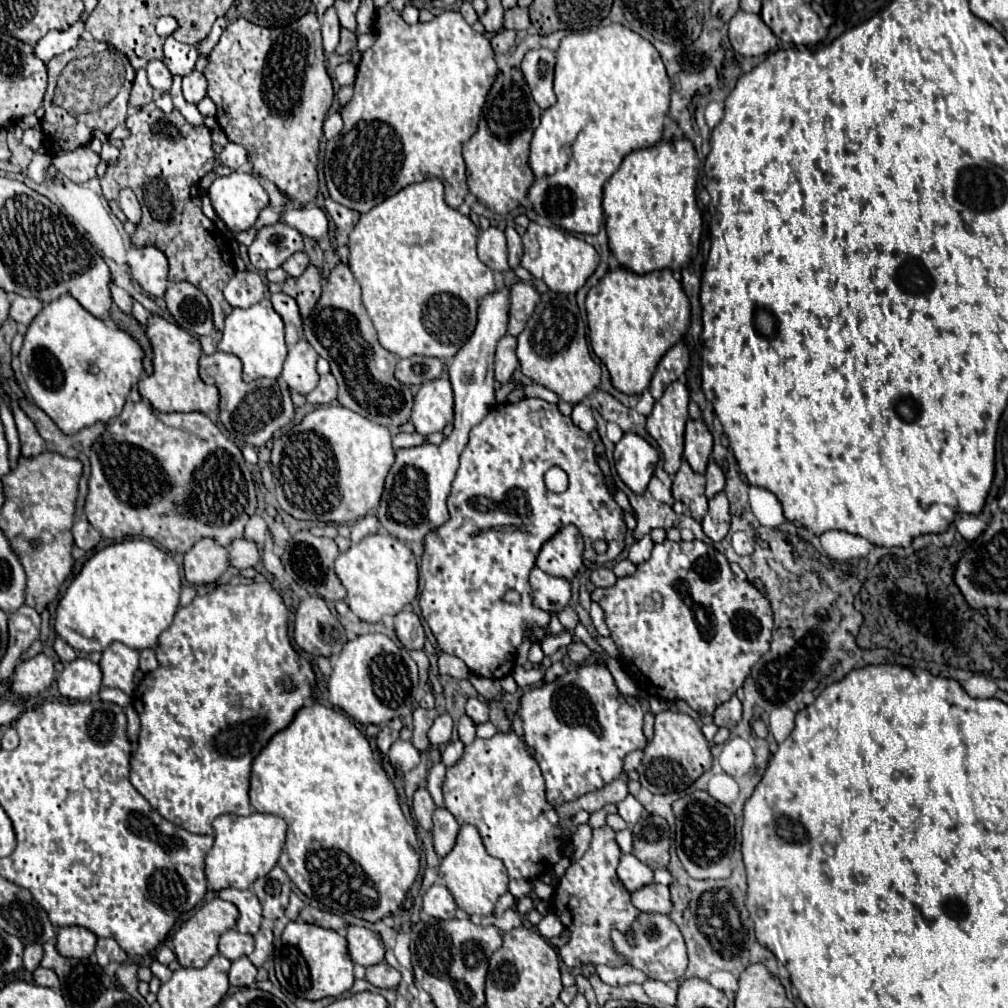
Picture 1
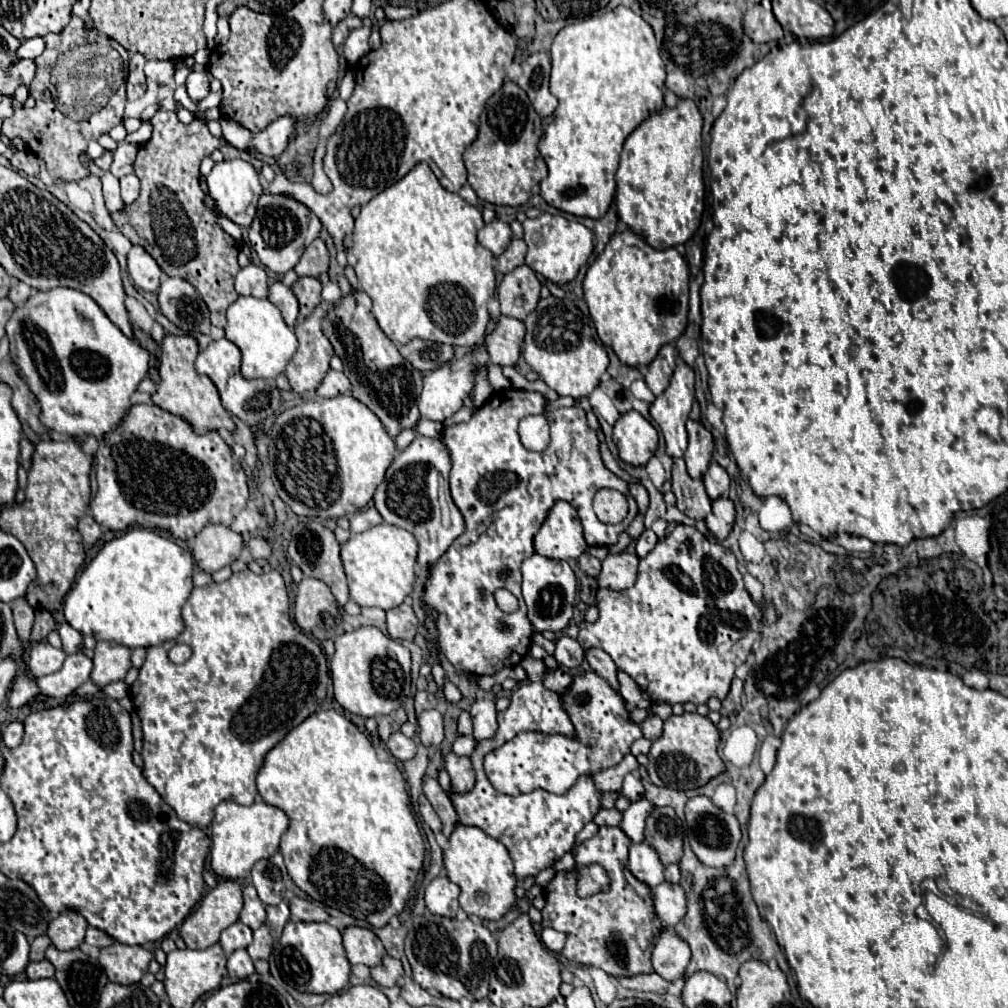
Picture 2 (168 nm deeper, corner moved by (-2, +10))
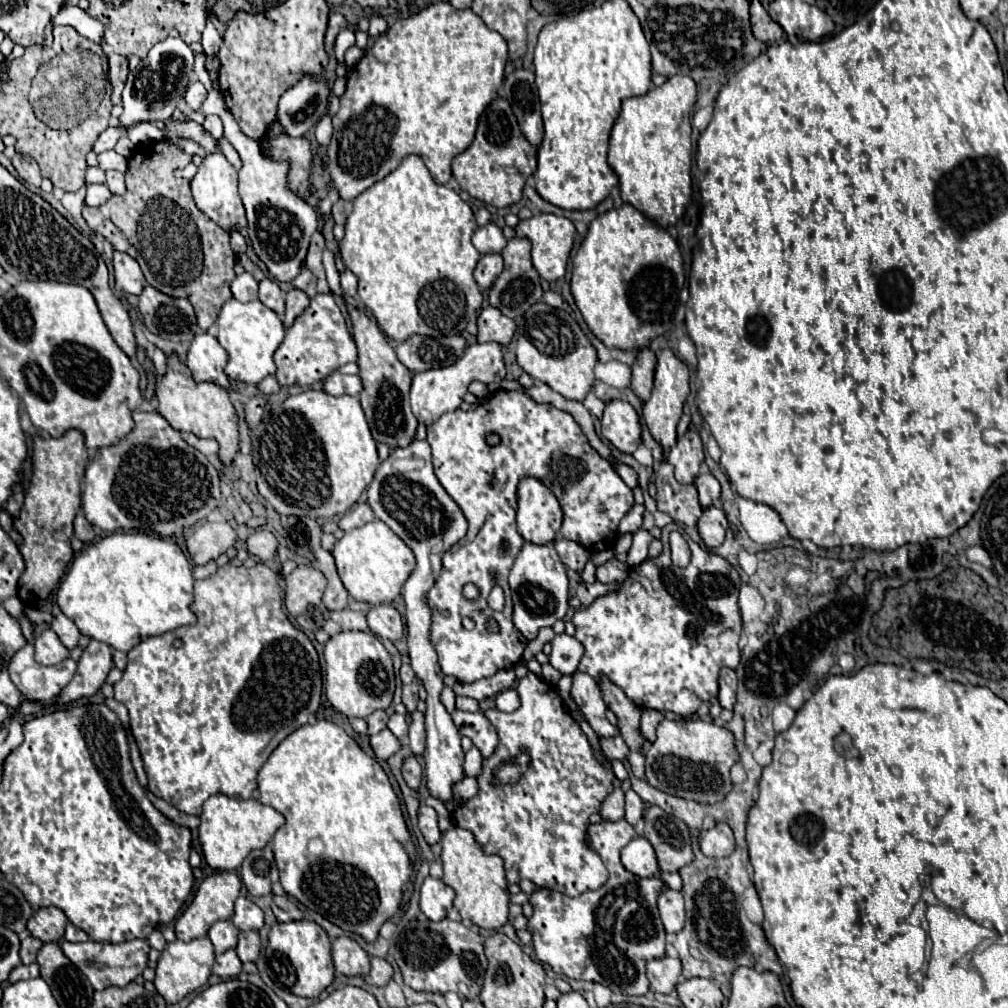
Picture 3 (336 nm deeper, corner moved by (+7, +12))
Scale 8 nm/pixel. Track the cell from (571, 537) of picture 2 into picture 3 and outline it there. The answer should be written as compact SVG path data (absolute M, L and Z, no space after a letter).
M524 477L518 483L518 533L538 545L552 543L562 525L562 509L548 487L534 477Z

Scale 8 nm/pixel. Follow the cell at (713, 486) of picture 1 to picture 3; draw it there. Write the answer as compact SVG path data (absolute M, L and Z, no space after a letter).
M702 473L696 477L694 481L698 495L700 495L700 505L706 509L710 505L714 505L720 497L720 483L716 481L716 477L712 473Z

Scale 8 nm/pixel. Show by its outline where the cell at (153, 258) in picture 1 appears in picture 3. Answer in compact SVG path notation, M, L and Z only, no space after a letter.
M114 251L112 265L114 265L116 289L130 293L130 295L140 295L140 291L144 289L144 275L136 259L132 259L128 253Z

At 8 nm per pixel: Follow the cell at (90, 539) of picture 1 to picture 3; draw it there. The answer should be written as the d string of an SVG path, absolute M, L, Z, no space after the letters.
M82 513L76 515L74 519L74 535L82 541L82 543L90 543L96 535L94 535L94 527L86 521L86 517Z

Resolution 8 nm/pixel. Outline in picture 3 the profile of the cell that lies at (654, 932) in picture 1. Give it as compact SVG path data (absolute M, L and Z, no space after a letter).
M654 959L648 963L648 979L650 979L650 989L654 993L672 993L680 981L682 975L682 963L678 959Z

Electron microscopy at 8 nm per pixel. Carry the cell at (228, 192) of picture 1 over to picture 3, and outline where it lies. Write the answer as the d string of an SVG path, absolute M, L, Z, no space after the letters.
M210 153L204 157L194 179L190 181L190 187L192 187L192 195L194 195L198 209L206 213L216 225L220 225L226 231L246 229L244 205L238 193L238 171L228 163L228 159L222 153Z

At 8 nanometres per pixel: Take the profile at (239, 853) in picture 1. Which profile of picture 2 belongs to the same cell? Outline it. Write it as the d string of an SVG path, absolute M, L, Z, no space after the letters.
M223 801L215 809L215 819L211 825L211 869L225 879L241 881L247 879L251 873L251 867L259 859L269 859L273 853L279 851L281 835L287 831L289 819L287 815L263 801L257 801L249 807L243 807L235 801Z

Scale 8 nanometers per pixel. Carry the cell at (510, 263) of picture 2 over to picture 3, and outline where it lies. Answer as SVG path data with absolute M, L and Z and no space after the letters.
M498 253L482 255L474 269L474 279L482 291L488 291L496 281L496 277L500 275L500 271L502 271L502 255Z

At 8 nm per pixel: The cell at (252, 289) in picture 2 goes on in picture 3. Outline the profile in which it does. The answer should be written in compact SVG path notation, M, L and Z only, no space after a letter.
M242 273L232 281L232 295L242 303L254 301L258 299L258 283L250 273Z

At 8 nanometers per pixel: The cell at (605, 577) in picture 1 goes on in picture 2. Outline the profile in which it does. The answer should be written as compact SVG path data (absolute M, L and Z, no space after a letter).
M583 553L583 555L579 557L579 567L581 567L587 575L591 575L591 577L597 577L597 575L601 573L601 561L595 559L595 557L589 555L589 553Z

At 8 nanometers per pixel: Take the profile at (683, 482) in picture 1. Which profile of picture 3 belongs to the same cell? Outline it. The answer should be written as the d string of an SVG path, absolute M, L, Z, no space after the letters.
M662 463L656 473L656 505L658 511L670 515L676 523L684 523L688 527L696 525L702 507L698 503L698 491L694 485L682 485L674 479L674 467L670 463Z

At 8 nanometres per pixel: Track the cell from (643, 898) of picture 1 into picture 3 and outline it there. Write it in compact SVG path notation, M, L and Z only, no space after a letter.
M664 891L658 899L658 909L662 923L668 933L680 933L686 923L686 911L684 911L684 897L680 891Z

